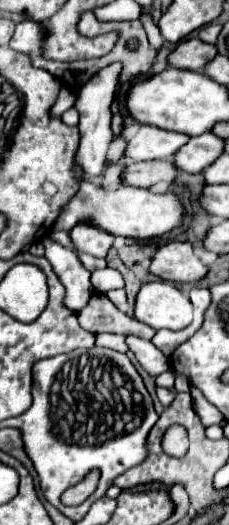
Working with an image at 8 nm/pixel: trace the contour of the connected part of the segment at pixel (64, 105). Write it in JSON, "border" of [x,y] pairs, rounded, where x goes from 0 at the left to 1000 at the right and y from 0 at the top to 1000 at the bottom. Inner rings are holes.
{"border":[[[271,164],[262,183],[253,183],[245,198],[227,202],[227,217],[236,217],[236,221],[271,221],[271,213],[288,213],[297,206],[314,206],[314,202],[323,202],[323,190],[332,190],[332,183],[323,183],[314,168]]]}

